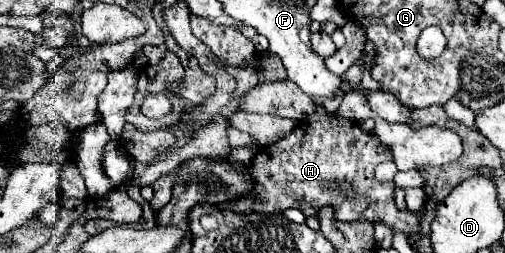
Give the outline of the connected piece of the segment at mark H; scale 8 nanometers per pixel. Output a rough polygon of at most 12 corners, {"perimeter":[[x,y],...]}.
{"perimeter":[[308,115],[250,163],[234,211],[384,221],[414,235],[374,169],[390,147],[358,121]]}

